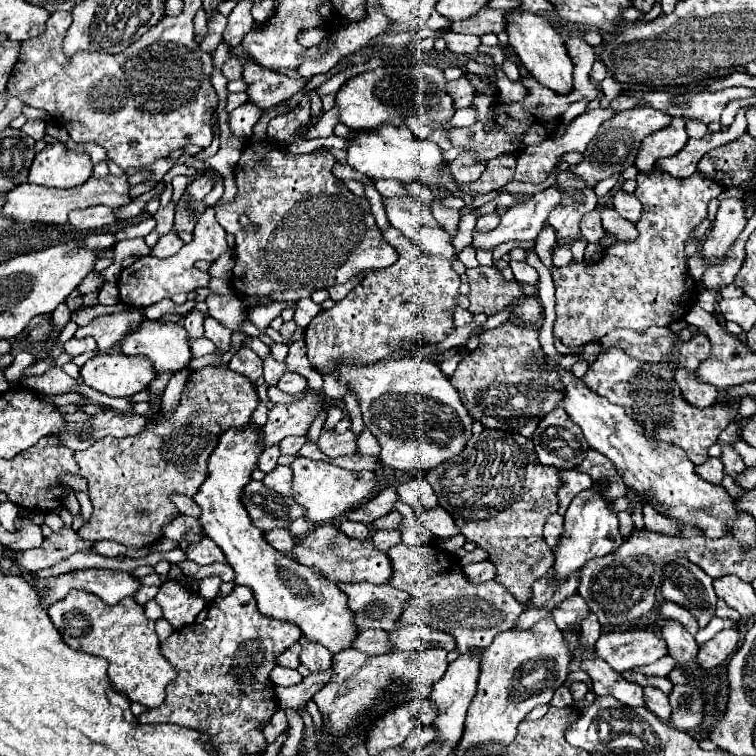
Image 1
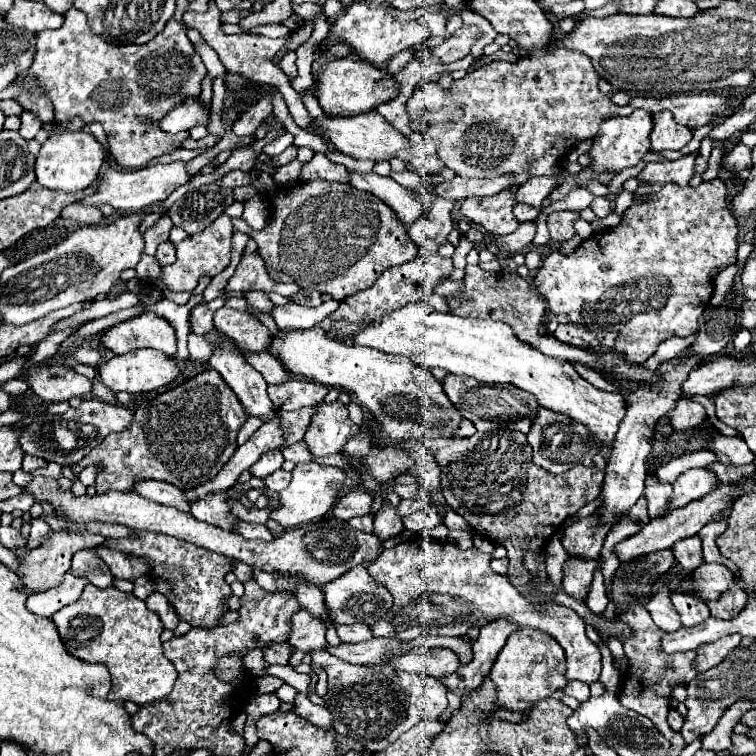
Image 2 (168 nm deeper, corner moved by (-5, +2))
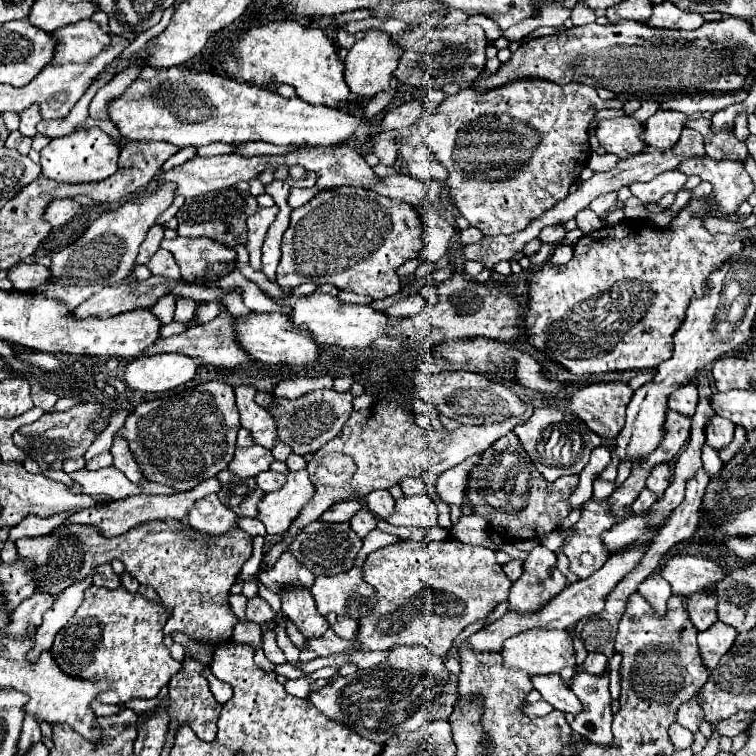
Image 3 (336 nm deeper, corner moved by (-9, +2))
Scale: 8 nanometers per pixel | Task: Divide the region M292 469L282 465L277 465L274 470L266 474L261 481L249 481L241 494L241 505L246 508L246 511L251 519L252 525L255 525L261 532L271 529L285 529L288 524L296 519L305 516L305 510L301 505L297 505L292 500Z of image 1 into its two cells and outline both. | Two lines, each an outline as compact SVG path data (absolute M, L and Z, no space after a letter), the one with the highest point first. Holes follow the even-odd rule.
M277 465L274 470L266 474L262 479L265 488L272 489L280 495L292 496L292 469L282 465Z
M249 481L241 494L241 505L261 532L271 529L285 529L288 524L305 516L305 510L297 505L291 496L280 495L265 488L261 481Z

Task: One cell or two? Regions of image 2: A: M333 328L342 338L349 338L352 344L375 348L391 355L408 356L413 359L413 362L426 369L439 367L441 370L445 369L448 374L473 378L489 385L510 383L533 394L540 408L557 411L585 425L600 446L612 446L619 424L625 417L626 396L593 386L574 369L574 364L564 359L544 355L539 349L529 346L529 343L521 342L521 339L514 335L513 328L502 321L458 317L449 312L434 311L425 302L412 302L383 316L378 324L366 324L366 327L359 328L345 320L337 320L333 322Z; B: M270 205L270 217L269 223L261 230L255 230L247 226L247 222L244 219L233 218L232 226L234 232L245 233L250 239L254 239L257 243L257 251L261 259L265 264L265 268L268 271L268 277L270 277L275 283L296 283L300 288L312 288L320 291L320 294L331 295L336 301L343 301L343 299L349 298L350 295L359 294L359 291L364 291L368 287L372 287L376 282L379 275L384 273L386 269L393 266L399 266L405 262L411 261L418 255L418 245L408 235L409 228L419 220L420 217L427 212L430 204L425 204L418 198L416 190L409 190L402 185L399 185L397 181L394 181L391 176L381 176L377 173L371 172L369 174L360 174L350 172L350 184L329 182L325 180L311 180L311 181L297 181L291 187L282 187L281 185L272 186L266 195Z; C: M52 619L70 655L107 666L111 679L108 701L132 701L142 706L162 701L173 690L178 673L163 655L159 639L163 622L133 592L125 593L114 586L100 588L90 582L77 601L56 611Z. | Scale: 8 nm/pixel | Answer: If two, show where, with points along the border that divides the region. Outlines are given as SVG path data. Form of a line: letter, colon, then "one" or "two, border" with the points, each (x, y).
A: one
B: two, border (349, 185), (380, 198), (407, 230)
C: one

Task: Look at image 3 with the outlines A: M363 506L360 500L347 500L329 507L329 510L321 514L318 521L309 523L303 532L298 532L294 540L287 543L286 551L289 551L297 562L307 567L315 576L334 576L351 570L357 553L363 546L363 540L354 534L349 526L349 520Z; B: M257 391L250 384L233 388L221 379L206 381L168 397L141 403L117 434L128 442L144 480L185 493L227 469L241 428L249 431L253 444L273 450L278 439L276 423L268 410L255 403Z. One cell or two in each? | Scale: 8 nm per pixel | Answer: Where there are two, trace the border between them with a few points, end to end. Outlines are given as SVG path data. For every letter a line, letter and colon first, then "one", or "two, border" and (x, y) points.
A: two, border (318, 521), (333, 522), (348, 522)
B: two, border (234, 388), (235, 406), (239, 413), (241, 427)

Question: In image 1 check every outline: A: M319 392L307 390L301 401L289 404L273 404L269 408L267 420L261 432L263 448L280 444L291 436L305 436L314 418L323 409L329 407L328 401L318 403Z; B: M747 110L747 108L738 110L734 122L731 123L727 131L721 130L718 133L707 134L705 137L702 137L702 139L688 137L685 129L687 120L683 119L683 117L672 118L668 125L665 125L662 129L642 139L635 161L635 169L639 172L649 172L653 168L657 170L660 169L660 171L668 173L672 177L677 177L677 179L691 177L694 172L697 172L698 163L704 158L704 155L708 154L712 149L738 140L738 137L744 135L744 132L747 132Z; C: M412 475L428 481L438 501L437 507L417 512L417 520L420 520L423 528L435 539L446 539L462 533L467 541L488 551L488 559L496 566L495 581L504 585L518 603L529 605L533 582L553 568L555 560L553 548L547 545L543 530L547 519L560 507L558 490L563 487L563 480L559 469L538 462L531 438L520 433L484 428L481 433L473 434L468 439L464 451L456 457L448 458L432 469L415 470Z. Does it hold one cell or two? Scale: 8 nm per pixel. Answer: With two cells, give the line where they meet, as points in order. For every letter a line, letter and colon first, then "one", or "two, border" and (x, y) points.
A: one
B: two, border (689, 138), (679, 151), (670, 156), (663, 156), (653, 165), (654, 167)
C: two, border (438, 506), (451, 516), (455, 527), (460, 532)

